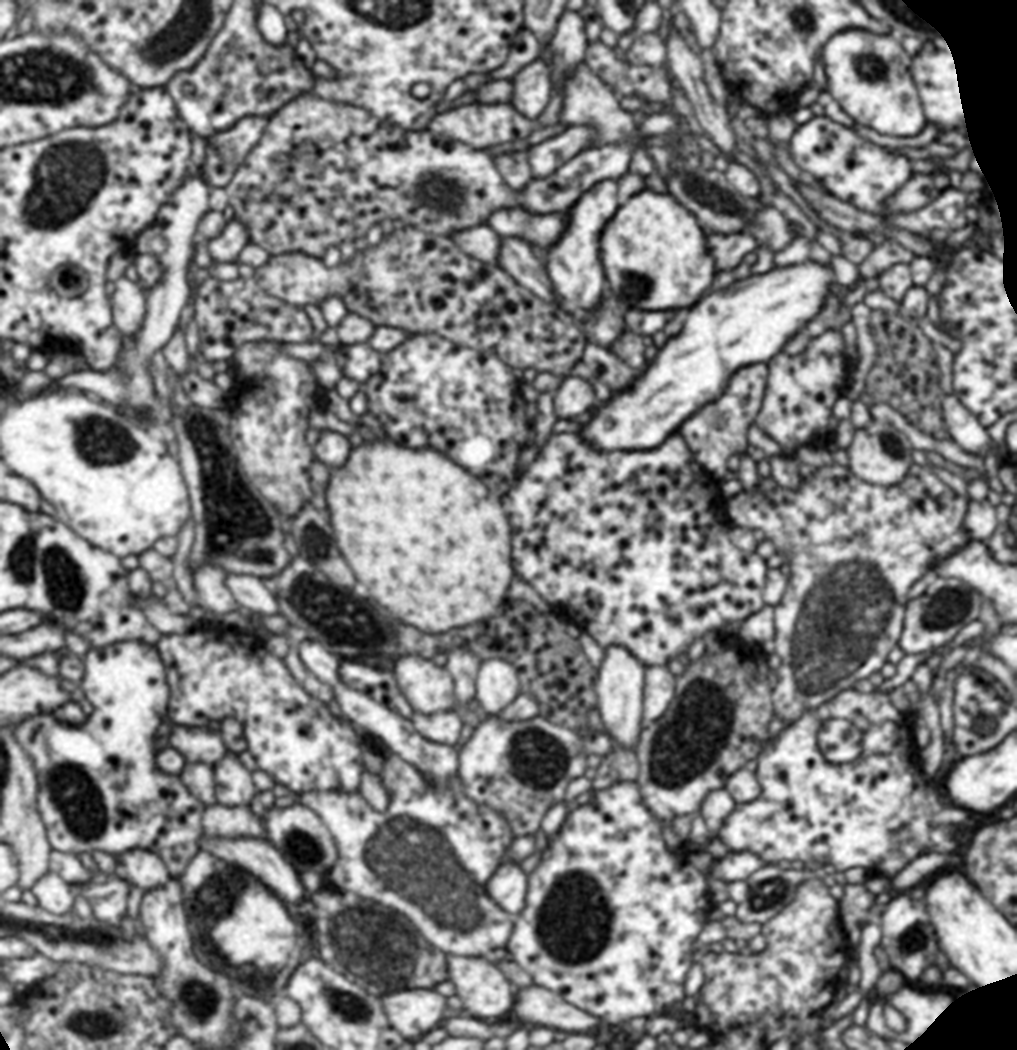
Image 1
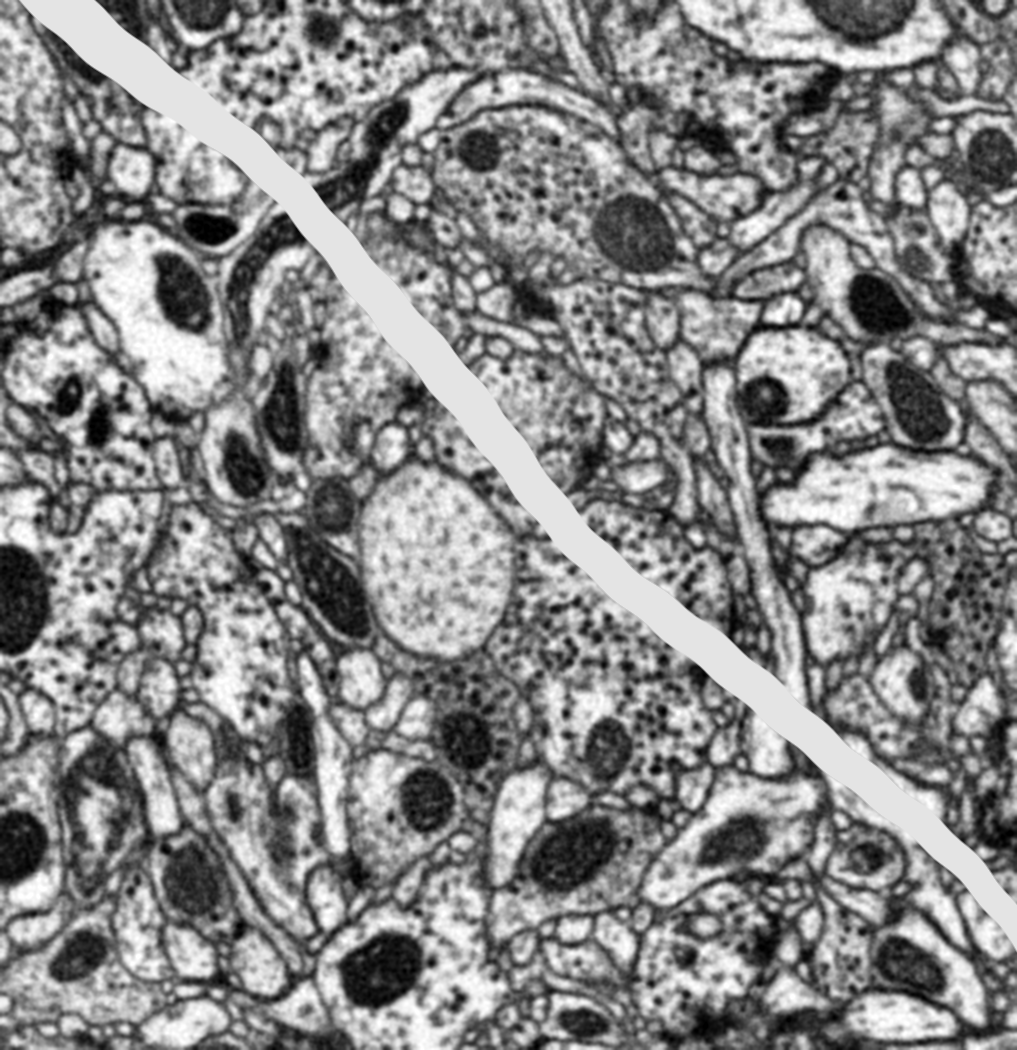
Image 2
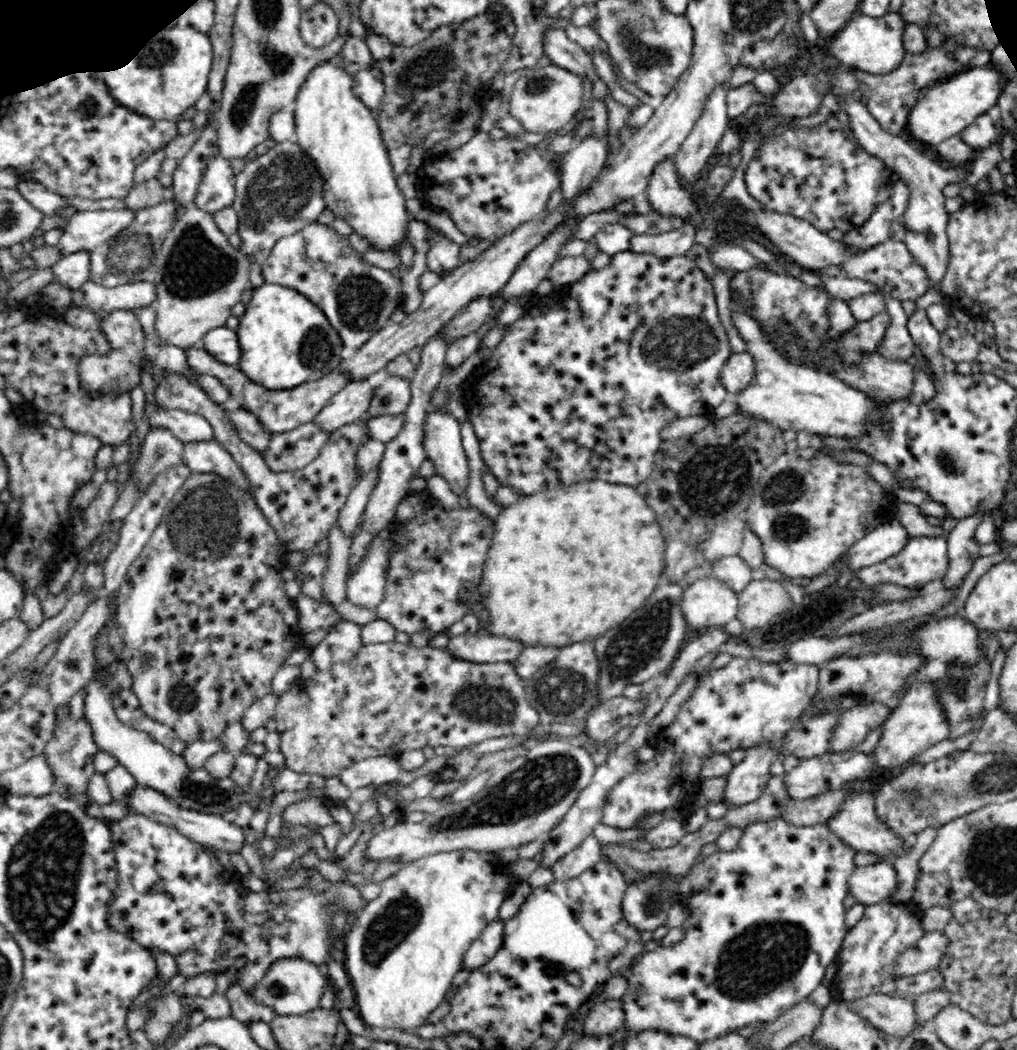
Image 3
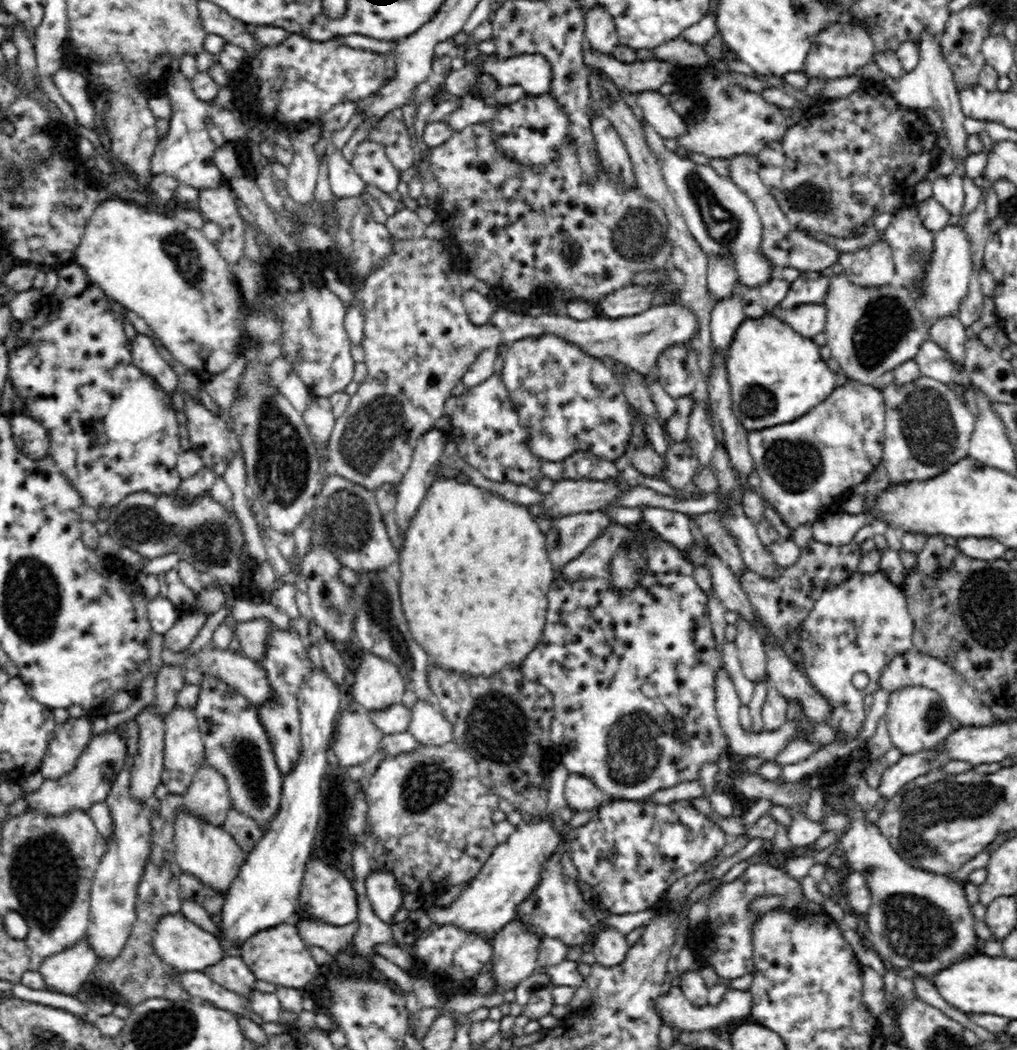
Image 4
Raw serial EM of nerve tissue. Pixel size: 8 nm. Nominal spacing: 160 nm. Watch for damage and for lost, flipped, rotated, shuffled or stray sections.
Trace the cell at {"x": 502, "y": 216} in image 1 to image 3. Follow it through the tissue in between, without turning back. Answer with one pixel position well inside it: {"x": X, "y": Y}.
{"x": 280, "y": 411}

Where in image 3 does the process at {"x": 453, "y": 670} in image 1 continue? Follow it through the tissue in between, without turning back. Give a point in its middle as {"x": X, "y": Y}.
{"x": 733, "y": 570}

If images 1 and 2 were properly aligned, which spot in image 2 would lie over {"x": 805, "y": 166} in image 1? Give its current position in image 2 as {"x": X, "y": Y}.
{"x": 978, "y": 369}

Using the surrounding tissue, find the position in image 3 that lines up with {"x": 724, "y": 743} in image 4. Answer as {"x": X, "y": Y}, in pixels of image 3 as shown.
{"x": 651, "y": 263}

